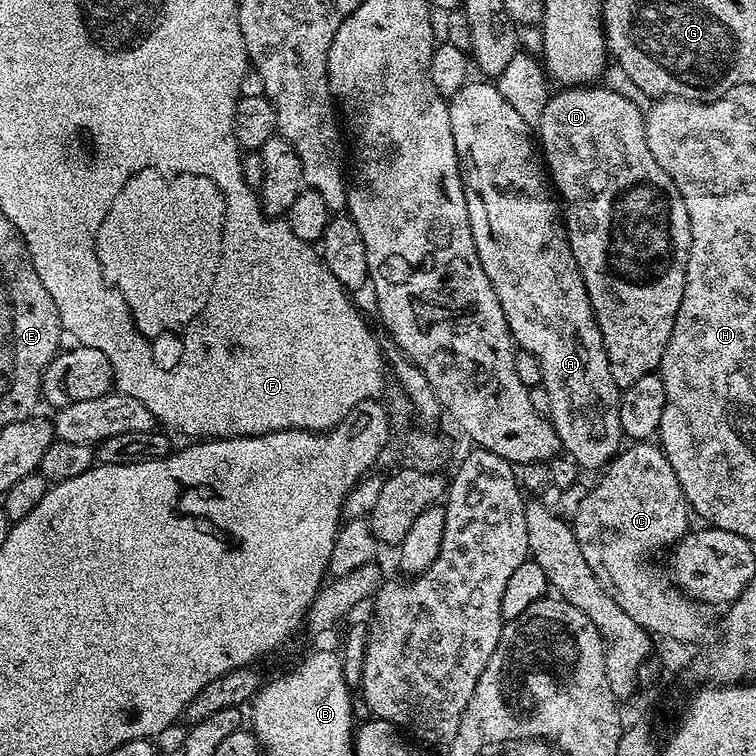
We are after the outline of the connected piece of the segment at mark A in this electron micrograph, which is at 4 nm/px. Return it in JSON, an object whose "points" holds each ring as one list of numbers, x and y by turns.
{"points":[[475,82,464,84,462,90,458,90,458,94,454,94,448,100,450,126,454,134,456,153,460,159,460,177,464,179,464,193,466,194,466,206,470,214,470,226,474,234,474,246,478,246,478,258,482,262,482,270,486,270,486,278,490,278,490,282,494,286,494,294,498,294,498,302,502,306,502,314,512,332,513,341,523,351,536,357,536,361,540,363,540,384,546,390,546,394,550,394,548,416,560,439,561,449,567,455,572,456,574,462,578,462,578,466,582,470,600,467,600,469,603,469,611,464,613,456,622,448,622,443,620,444,620,440,622,441,624,436,624,431,620,425,620,394,622,390,616,385,612,377,612,367,604,349,600,327,590,302,590,294,586,294,586,282,582,282,578,262,570,250,568,230,562,215,562,204,550,183,546,165,538,151,537,141,534,139,533,129,516,113,514,106,510,106,510,102,506,102,506,98,502,98,502,94,496,89,495,83,484,83,488,84,475,84]]}

